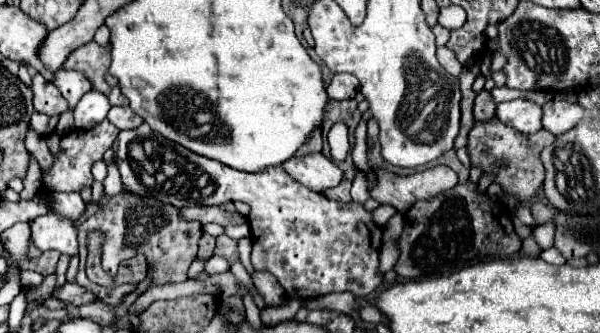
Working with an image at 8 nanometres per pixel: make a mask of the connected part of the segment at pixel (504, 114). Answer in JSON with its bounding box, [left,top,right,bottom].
[497,100,541,134]

